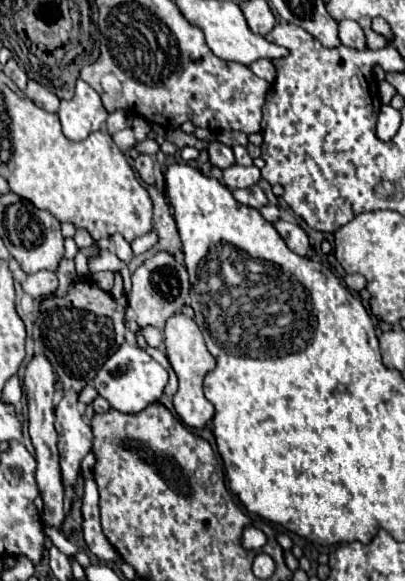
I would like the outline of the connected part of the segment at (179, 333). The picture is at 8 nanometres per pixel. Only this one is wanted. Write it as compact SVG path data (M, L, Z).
M175 313L167 319L165 347L167 347L167 359L179 381L179 389L173 395L173 407L187 427L201 429L201 427L205 427L205 423L209 419L213 419L213 411L215 411L215 407L203 395L203 377L205 377L205 373L215 369L215 365L217 365L215 357L207 351L203 335L201 335L199 327L195 325L195 321L191 317L187 317L185 313Z

